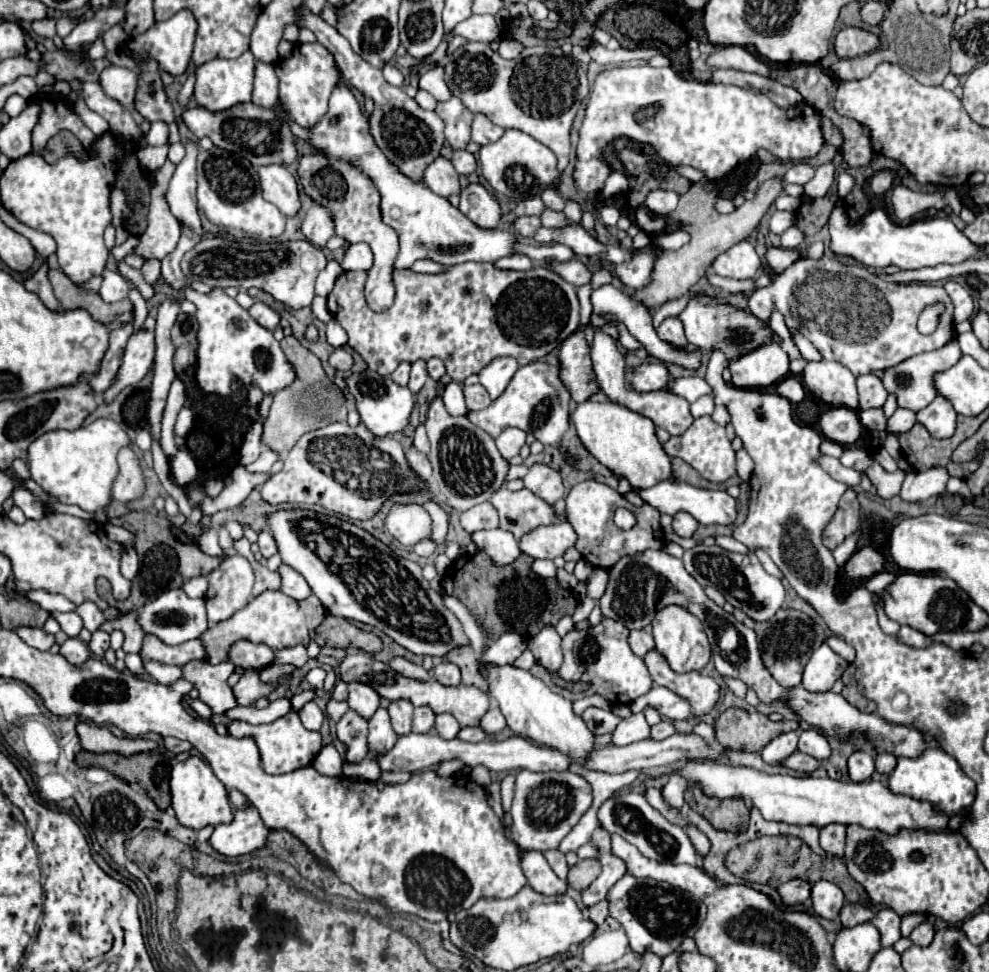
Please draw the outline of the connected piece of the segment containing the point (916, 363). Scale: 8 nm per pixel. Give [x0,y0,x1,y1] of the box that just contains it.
[882,339,962,411]

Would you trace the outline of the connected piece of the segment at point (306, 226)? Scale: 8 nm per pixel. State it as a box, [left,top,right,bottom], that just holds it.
[302,205,334,247]

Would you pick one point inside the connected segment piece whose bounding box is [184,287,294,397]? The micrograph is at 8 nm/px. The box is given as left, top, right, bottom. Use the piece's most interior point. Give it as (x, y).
(228, 338)

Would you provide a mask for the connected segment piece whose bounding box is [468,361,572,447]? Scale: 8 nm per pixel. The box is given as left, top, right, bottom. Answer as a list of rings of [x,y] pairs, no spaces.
[[[534,361],[528,363],[524,367],[520,367],[514,377],[510,379],[506,391],[494,399],[486,409],[482,411],[470,411],[468,419],[484,429],[490,437],[498,437],[504,429],[508,427],[518,427],[526,433],[532,433],[536,437],[536,441],[540,441],[542,445],[550,445],[556,447],[560,443],[560,439],[564,437],[564,433],[568,431],[570,423],[568,423],[568,411],[570,411],[570,393],[568,389],[560,383],[558,377],[558,367],[556,365],[548,365],[544,361]]]

